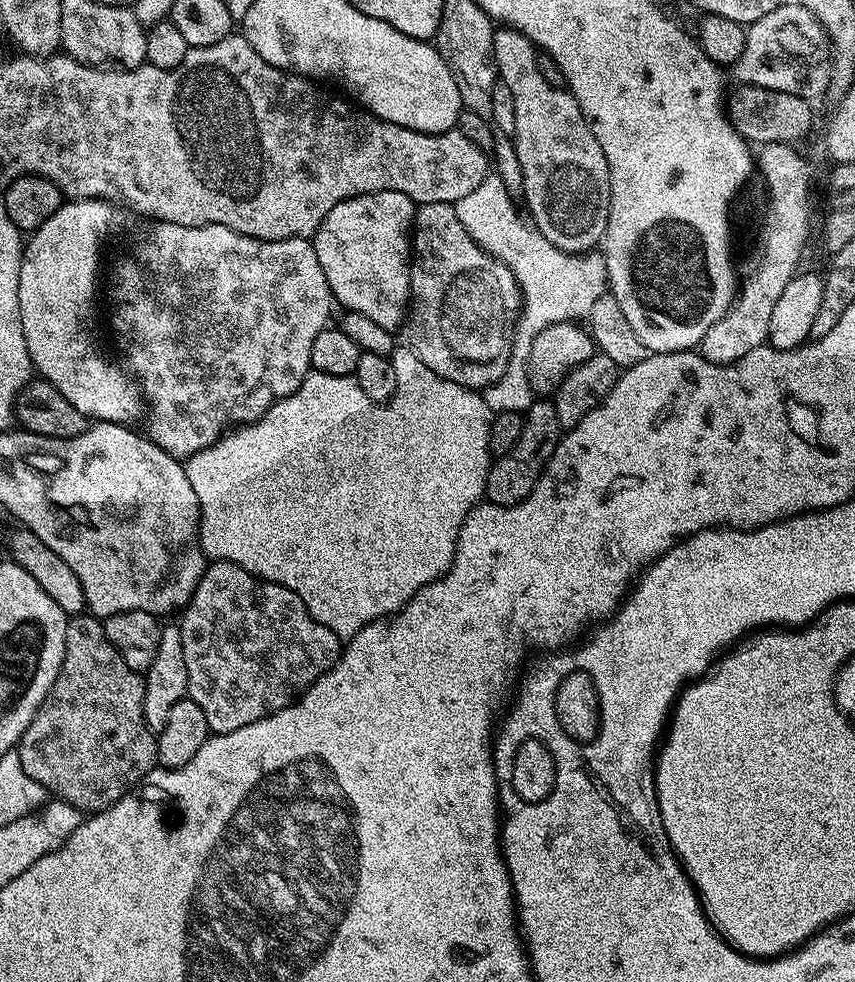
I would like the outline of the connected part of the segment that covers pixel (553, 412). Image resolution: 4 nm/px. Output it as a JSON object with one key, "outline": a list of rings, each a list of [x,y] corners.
{"outline":[[[537,399],[523,415],[524,425],[517,444],[508,453],[493,459],[488,470],[484,494],[487,503],[497,504],[499,508],[509,508],[528,497],[562,439],[558,410],[551,399]]]}

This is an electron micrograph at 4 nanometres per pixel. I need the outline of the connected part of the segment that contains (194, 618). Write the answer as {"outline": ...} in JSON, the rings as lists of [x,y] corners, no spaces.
{"outline":[[[211,561],[205,567],[190,602],[184,605],[182,615],[184,617],[179,617],[178,623],[182,634],[182,655],[186,658],[187,699],[202,706],[208,731],[212,734],[242,730],[242,726],[250,726],[294,703],[340,659],[342,642],[334,630],[313,618],[294,590],[261,580],[235,562]]]}

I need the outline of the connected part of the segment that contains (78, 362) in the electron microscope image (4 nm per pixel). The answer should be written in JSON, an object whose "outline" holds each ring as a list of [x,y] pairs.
{"outline":[[[73,200],[60,205],[60,208],[54,214],[50,214],[50,218],[46,218],[46,222],[42,222],[42,226],[36,229],[27,237],[24,246],[24,257],[20,263],[20,277],[16,285],[16,303],[18,311],[22,318],[22,330],[26,338],[26,346],[28,353],[32,359],[32,367],[43,379],[48,380],[54,386],[54,390],[58,390],[58,394],[62,394],[62,398],[66,398],[66,402],[70,402],[70,406],[74,406],[74,410],[78,410],[84,416],[91,418],[93,421],[99,422],[108,420],[112,424],[131,425],[132,420],[141,419],[142,416],[142,393],[139,384],[135,379],[119,363],[111,364],[102,353],[96,349],[96,340],[92,337],[92,303],[96,300],[96,275],[100,272],[100,243],[104,240],[104,235],[111,230],[116,224],[116,212],[111,203],[106,200]]]}

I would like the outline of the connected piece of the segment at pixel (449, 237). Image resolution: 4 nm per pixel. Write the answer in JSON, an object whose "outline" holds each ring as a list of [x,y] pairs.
{"outline":[[[430,202],[429,204],[421,204],[417,207],[414,221],[414,235],[412,237],[410,286],[408,290],[410,293],[410,303],[406,313],[406,329],[408,328],[408,336],[412,339],[410,348],[411,351],[418,354],[418,358],[422,362],[426,362],[426,366],[430,366],[430,370],[434,370],[434,374],[438,374],[455,384],[460,384],[469,390],[486,389],[494,382],[498,382],[498,378],[502,378],[502,374],[508,368],[508,363],[512,357],[512,334],[518,309],[522,303],[520,287],[516,285],[516,279],[512,271],[501,260],[496,260],[488,255],[487,252],[483,252],[474,242],[474,238],[470,238],[470,234],[466,234],[462,222],[458,222],[458,214],[453,205],[443,204],[442,202]]]}

